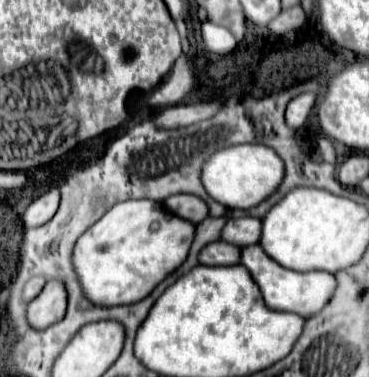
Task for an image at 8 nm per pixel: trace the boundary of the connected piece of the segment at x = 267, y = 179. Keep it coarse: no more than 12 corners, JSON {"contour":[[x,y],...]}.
{"contour":[[237,144],[201,168],[207,194],[249,210],[277,190],[283,160]]}

